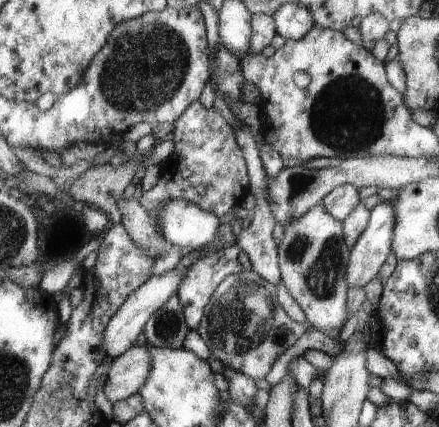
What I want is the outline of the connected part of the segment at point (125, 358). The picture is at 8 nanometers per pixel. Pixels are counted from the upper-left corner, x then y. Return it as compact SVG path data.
M141 340L118 356L105 376L104 394L111 403L118 403L137 394L152 372L150 345Z

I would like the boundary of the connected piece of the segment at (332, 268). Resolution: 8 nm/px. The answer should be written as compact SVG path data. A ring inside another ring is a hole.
M321 204L304 217L279 227L278 234L281 279L304 311L306 321L318 331L338 329L341 332L350 318L346 273L352 252L345 242L344 223Z

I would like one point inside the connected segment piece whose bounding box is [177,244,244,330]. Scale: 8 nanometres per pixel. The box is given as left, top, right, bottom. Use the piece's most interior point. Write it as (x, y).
(201, 278)

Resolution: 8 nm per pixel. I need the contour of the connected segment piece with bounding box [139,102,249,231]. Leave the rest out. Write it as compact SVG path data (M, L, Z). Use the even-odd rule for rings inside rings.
M194 102L173 124L174 131L169 138L174 142L175 150L170 159L161 165L160 180L154 188L144 192L139 200L159 231L158 218L160 218L162 210L166 208L166 202L183 199L198 206L214 208L218 216L222 217L231 212L231 209L239 207L241 201L248 195L249 172L245 152L238 143L236 132L232 130L232 126L222 118L222 114L216 108L205 108L200 102Z

